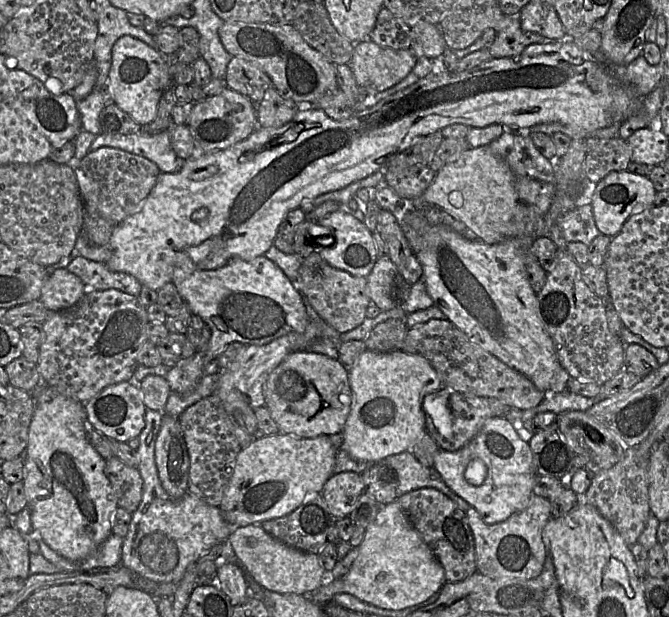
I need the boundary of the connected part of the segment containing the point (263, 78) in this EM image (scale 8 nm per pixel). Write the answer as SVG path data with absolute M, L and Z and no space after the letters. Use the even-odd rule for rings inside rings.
M232 57L225 75L226 87L234 90L256 106L273 87L270 77L254 63L240 57Z

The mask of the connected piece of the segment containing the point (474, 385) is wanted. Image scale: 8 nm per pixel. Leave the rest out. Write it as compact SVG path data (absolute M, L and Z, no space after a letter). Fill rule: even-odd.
M446 318L432 319L409 328L402 350L426 358L439 375L443 387L467 395L497 399L510 410L534 408L546 397L546 393L537 389L526 376L473 343Z

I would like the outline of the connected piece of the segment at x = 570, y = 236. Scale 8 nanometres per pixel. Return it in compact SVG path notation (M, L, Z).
M585 204L565 212L559 218L562 236L568 243L581 242L589 246L600 235L592 204Z

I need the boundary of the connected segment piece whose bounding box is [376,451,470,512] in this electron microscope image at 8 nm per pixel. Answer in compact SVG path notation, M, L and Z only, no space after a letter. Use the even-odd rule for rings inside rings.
M410 451L389 456L376 463L386 463L395 469L398 476L397 497L420 488L434 488L454 501L464 512L470 507L446 485L434 467L423 466Z

